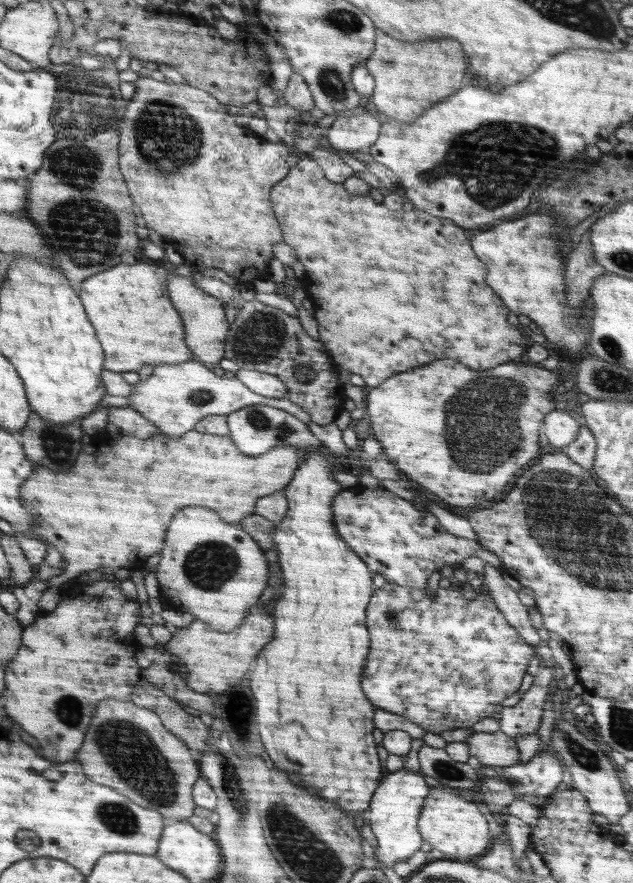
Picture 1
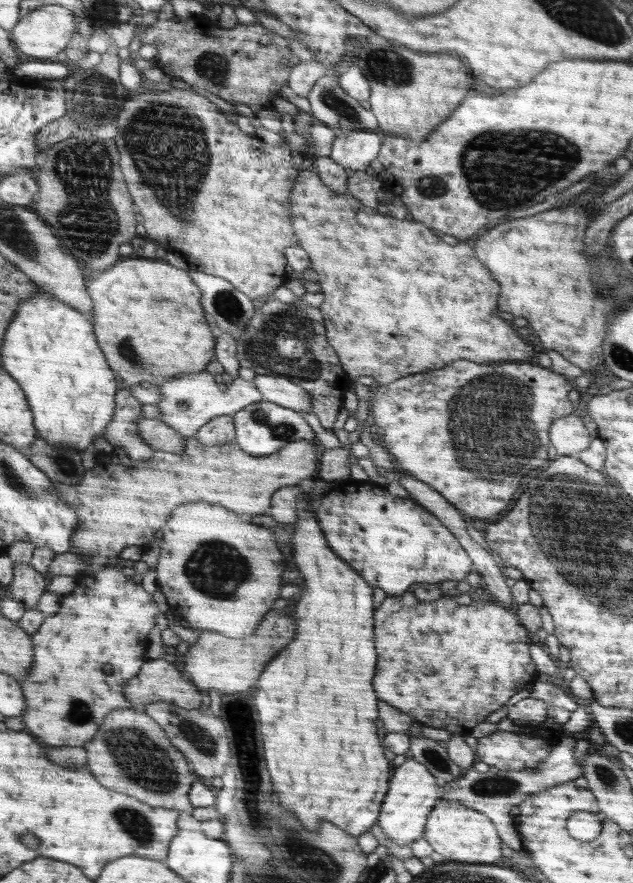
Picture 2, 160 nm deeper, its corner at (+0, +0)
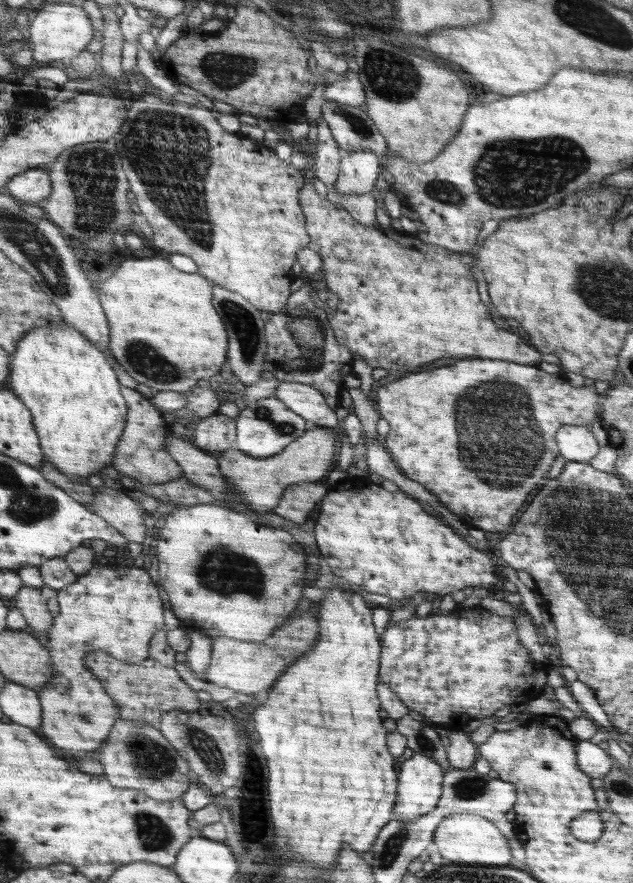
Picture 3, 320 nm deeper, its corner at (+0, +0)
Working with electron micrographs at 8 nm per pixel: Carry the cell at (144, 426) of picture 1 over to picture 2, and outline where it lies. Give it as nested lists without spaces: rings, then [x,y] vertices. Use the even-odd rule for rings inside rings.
[[[137,418],[139,437],[151,447],[164,452],[183,454],[186,441],[179,432],[160,419]]]

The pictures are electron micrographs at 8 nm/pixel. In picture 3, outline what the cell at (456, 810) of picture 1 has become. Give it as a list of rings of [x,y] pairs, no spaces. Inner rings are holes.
[[[450,814],[445,816],[434,831],[432,842],[440,856],[446,860],[442,866],[449,866],[453,862],[482,862],[482,864],[496,864],[504,866],[510,862],[510,846],[502,832],[486,819],[478,814]]]

